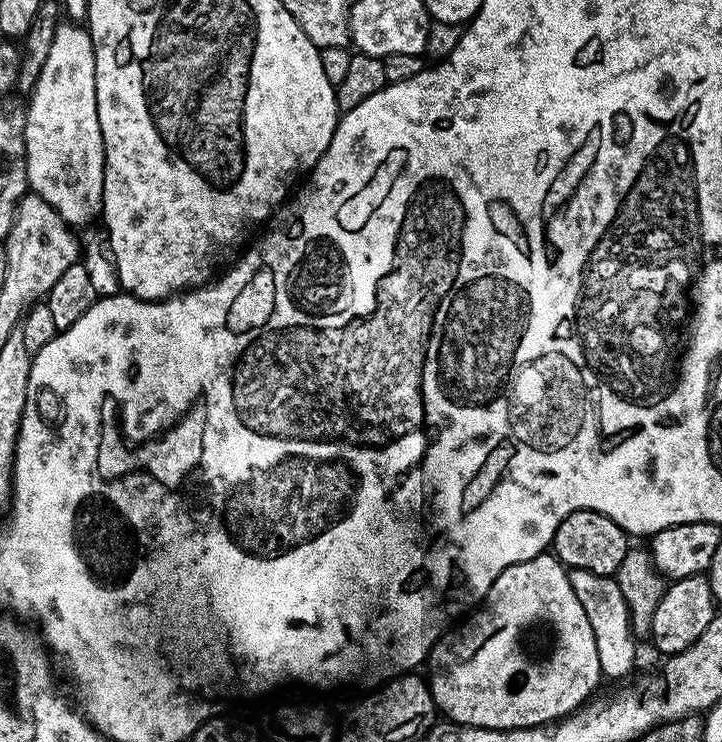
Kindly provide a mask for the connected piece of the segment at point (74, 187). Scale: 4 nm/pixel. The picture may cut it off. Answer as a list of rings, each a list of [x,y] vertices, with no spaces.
[[[62,22],[54,34],[54,43],[50,45],[50,54],[46,57],[46,66],[42,66],[42,74],[38,78],[35,88],[30,93],[26,111],[28,121],[24,127],[26,138],[26,174],[28,175],[28,187],[35,195],[40,196],[65,220],[69,226],[76,224],[88,224],[92,219],[101,215],[104,207],[104,143],[102,142],[102,126],[98,126],[98,98],[96,97],[96,59],[94,58],[94,42],[87,27],[76,22]]]

